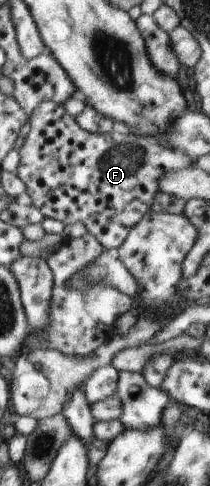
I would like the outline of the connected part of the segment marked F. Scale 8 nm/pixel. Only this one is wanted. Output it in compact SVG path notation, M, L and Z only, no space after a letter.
M52 101L41 102L30 118L31 130L20 148L21 164L17 177L25 184L26 194L45 218L50 217L63 225L82 222L103 248L119 249L129 232L151 210L156 195L160 192L160 181L168 173L194 167L193 158L185 152L157 144L155 138L120 134L119 132L89 133L77 125L63 105Z

